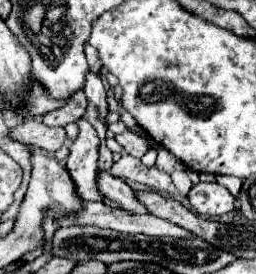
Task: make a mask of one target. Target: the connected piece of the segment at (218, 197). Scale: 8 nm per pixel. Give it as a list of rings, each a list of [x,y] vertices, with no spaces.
[[[199,182],[197,186],[193,186],[187,194],[187,200],[191,204],[191,208],[197,214],[205,214],[205,216],[221,216],[225,212],[233,210],[233,196],[229,194],[227,188],[219,186],[217,182],[209,184],[209,182]]]

